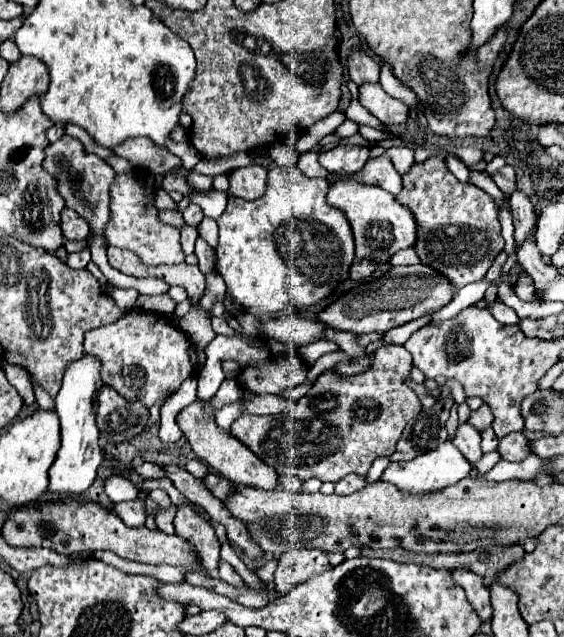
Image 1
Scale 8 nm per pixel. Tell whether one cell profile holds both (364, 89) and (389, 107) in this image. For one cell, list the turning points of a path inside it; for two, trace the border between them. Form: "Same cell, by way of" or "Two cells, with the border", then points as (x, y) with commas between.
Same cell, by way of (377, 98)

